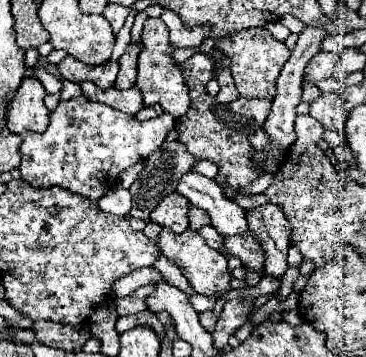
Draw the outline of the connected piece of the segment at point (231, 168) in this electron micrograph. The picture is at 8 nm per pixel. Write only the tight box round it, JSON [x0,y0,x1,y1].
[175,53,271,187]

